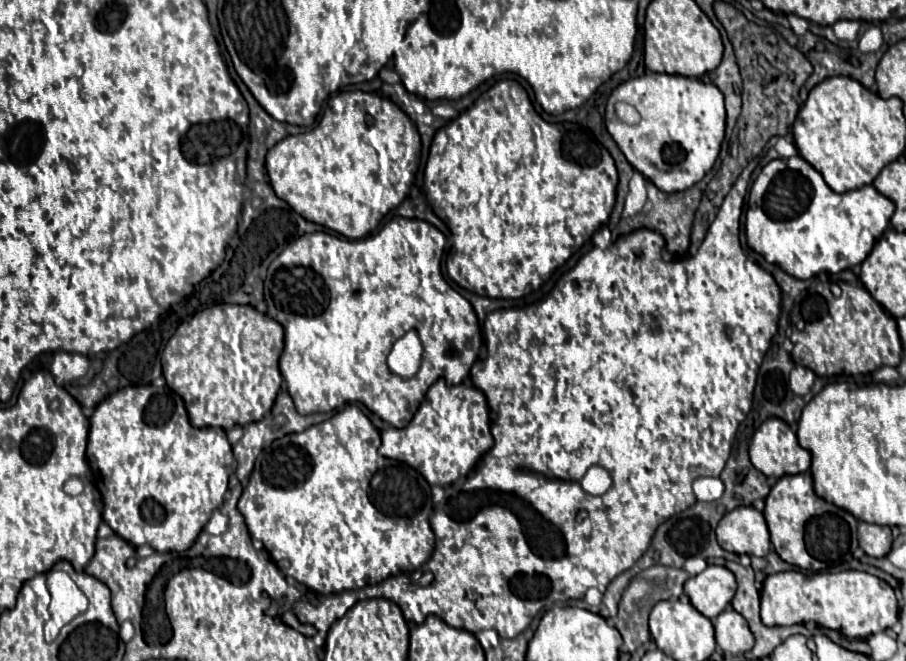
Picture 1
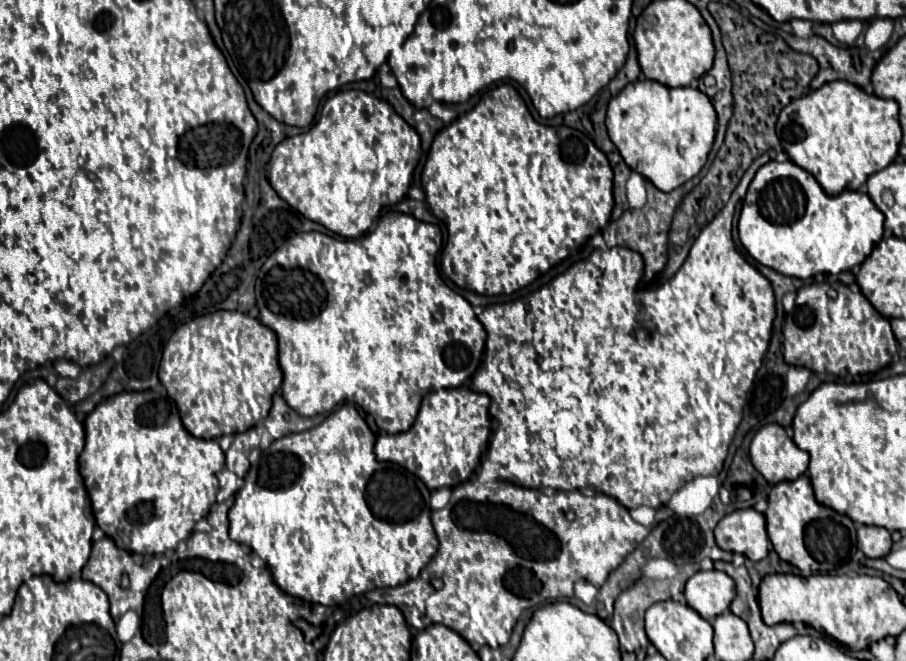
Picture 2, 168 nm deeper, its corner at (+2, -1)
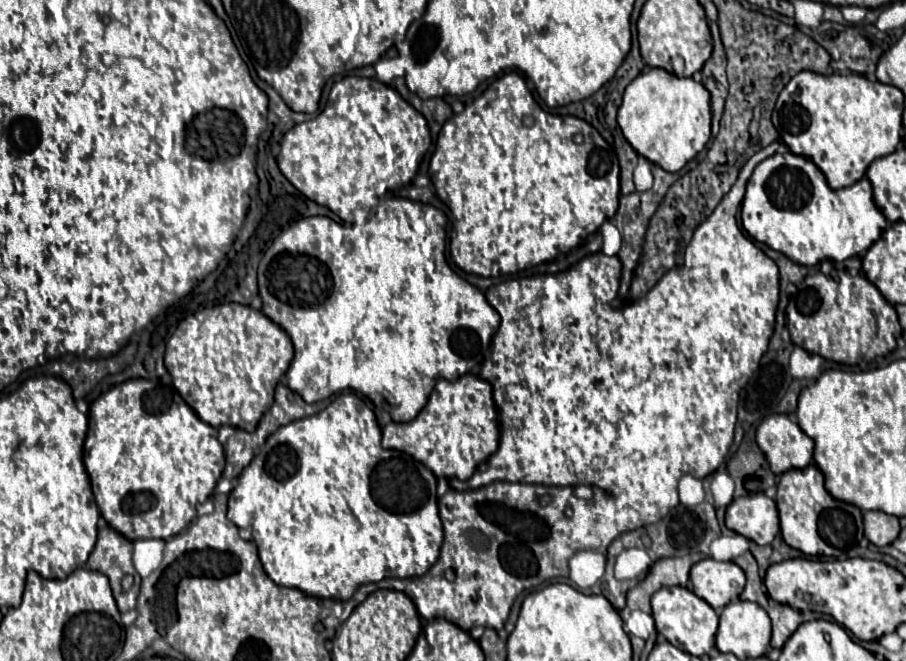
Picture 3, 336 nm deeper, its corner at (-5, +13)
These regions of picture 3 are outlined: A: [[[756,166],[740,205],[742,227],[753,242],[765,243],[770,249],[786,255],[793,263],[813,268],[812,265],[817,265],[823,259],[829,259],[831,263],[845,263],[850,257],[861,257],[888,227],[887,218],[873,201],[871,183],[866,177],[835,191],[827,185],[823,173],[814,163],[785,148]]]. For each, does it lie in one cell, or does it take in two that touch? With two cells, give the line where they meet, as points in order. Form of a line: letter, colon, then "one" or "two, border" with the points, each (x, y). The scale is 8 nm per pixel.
A: one

